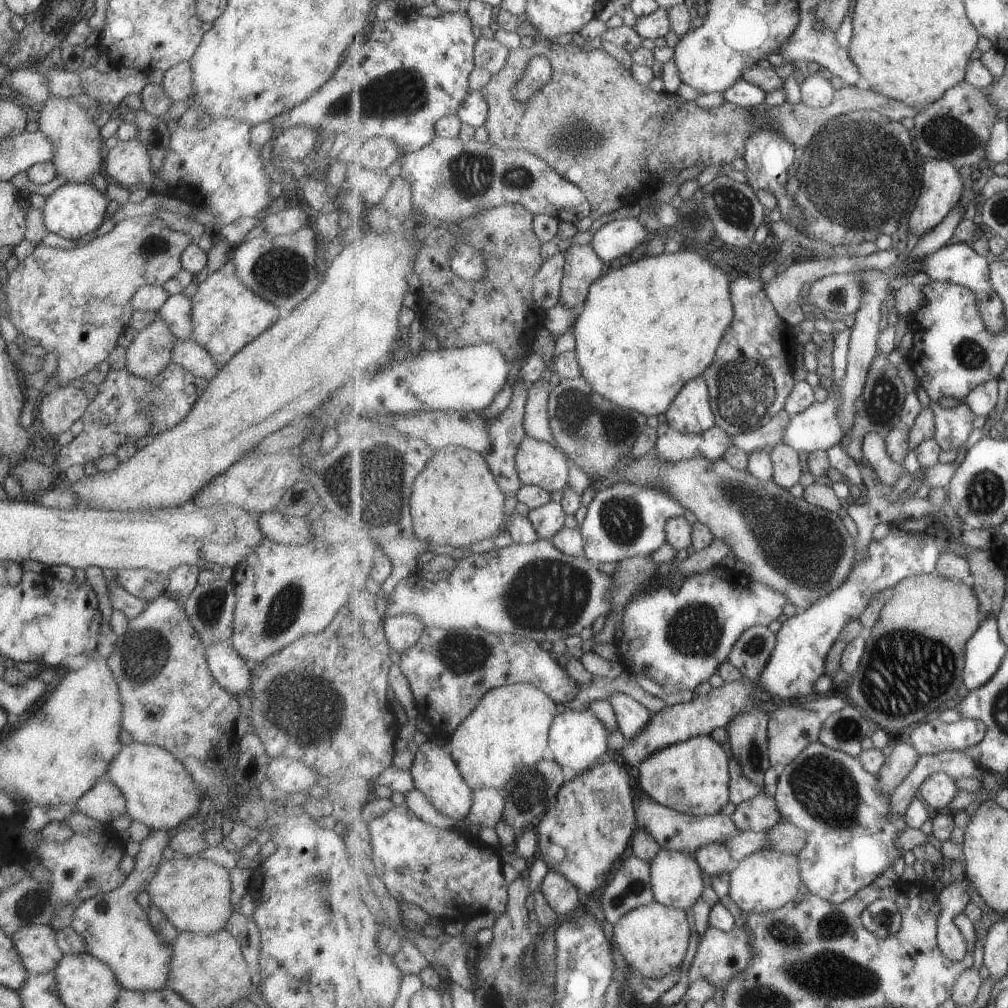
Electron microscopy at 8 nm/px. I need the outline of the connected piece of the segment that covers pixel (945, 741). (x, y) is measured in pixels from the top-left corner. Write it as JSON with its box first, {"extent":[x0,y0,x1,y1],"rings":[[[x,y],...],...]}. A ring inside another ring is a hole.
{"extent":[910,719,989,755],"rings":[[[934,719],[929,723],[922,723],[911,734],[910,742],[922,755],[937,755],[944,751],[966,751],[970,747],[979,745],[988,734],[989,724],[982,719],[960,719],[955,723],[945,723]]]}

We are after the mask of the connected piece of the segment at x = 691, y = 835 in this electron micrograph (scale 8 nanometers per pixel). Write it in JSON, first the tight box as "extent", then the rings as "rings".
{"extent":[637,793,742,854],"rings":[[[646,793],[641,796],[640,802],[637,804],[637,819],[639,829],[646,829],[649,833],[652,833],[652,836],[655,836],[655,839],[664,849],[688,854],[690,852],[698,854],[701,848],[708,845],[726,845],[731,837],[742,832],[732,815],[721,813],[705,817],[687,815],[659,803]]]}

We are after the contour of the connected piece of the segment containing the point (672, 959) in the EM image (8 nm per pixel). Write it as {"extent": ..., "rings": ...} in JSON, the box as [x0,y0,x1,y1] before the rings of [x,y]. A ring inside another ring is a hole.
{"extent":[614,902,692,979],"rings":[[[658,902],[634,909],[614,925],[615,945],[630,966],[642,975],[653,979],[666,978],[684,964],[688,948],[692,944],[688,914],[689,911]]]}

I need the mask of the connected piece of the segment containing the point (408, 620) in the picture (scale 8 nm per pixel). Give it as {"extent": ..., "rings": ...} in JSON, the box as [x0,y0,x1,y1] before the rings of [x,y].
{"extent":[385,615,427,654],"rings":[[[416,615],[396,616],[385,624],[389,642],[401,654],[420,642],[427,626]]]}

